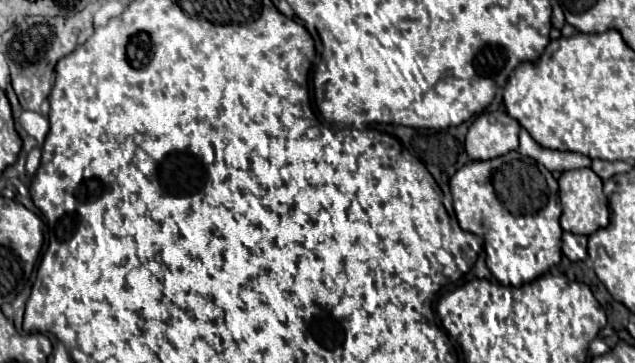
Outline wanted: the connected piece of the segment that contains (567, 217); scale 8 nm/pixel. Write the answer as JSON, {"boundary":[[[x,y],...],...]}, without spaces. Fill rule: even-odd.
{"boundary":[[[589,167],[565,171],[559,177],[559,199],[561,199],[561,209],[563,209],[561,213],[563,231],[591,235],[593,231],[609,225],[609,203],[603,193],[603,183]]]}

